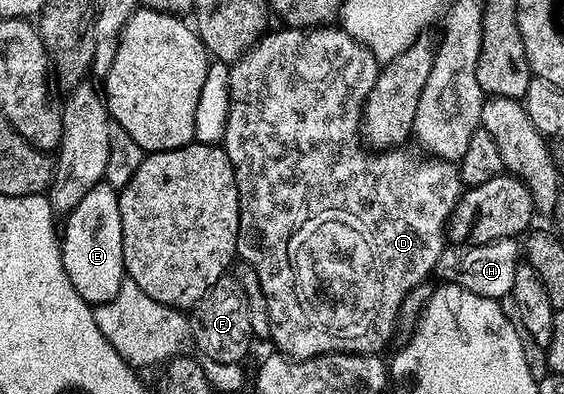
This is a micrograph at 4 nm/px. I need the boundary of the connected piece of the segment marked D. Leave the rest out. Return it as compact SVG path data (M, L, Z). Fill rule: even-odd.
M332 24L315 28L283 29L273 29L265 33L260 41L255 42L230 66L229 112L225 120L222 145L224 151L232 155L232 167L240 197L240 227L236 252L241 263L254 268L262 284L272 325L270 342L271 345L276 345L273 347L279 353L297 360L316 358L320 354L375 354L383 351L382 348L387 342L393 341L396 321L406 296L419 282L429 281L442 256L446 235L449 233L449 222L462 193L460 168L455 162L447 162L424 152L411 154L406 150L408 148L384 148L379 152L369 149L362 137L364 106L382 69L381 63L376 61L374 52L370 52L370 48L354 40L354 36L350 36L344 29Z

